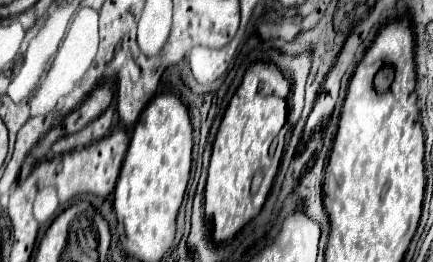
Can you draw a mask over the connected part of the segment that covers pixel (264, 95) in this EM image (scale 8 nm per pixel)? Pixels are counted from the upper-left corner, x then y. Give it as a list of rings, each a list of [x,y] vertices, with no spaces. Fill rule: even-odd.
[[[255,63],[247,69],[241,87],[233,95],[223,115],[217,139],[213,143],[209,179],[205,187],[205,213],[213,223],[215,243],[233,239],[243,229],[243,225],[261,211],[269,195],[271,183],[279,169],[277,163],[281,161],[283,137],[287,131],[287,97],[289,81],[281,75],[281,71],[271,63]],[[257,171],[269,173],[271,179],[265,179],[265,185],[261,187],[261,205],[253,207],[251,181]]]

